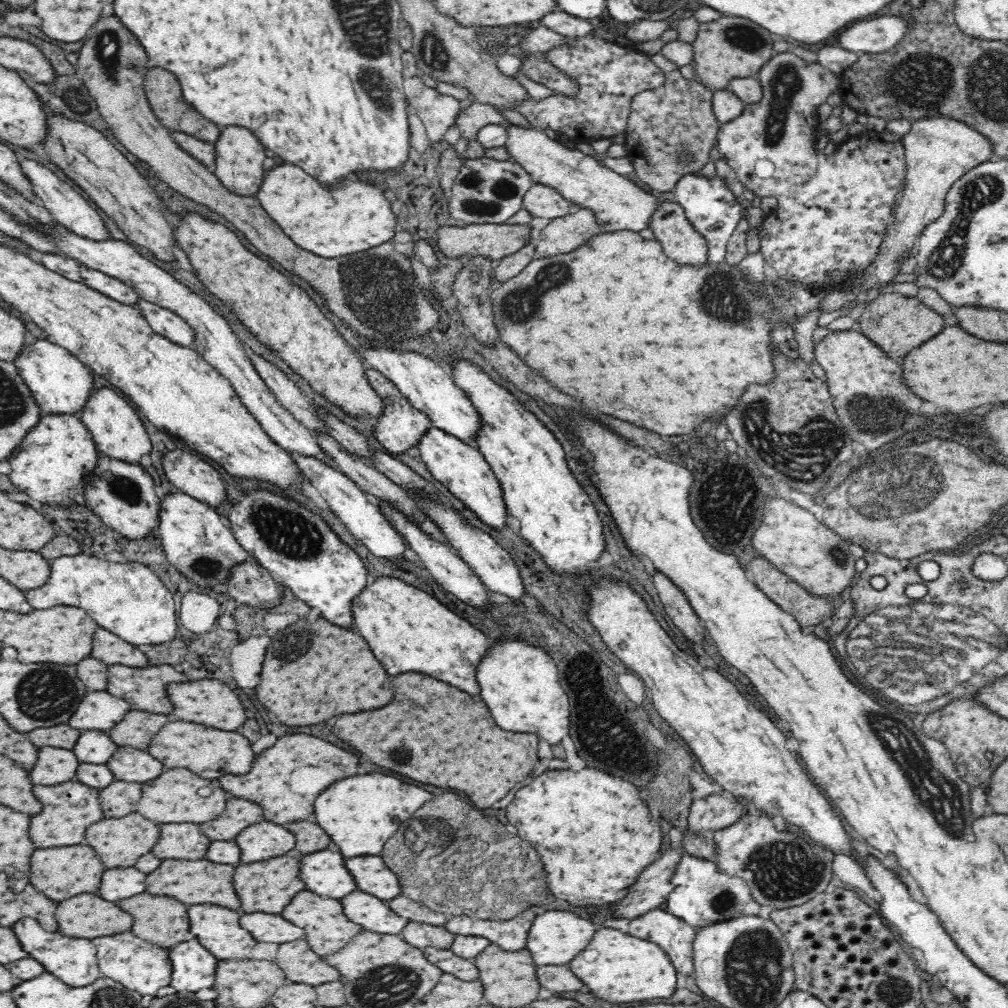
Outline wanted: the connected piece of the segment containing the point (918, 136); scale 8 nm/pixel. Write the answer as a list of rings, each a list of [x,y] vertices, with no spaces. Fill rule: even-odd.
[[[936,116],[919,119],[911,124],[910,131],[903,137],[905,150],[905,185],[898,206],[893,210],[894,217],[887,224],[883,241],[879,246],[880,252],[876,260],[866,268],[866,274],[860,287],[851,287],[850,283],[843,287],[849,288],[850,294],[858,296],[860,290],[870,290],[870,298],[879,294],[877,288],[894,285],[903,262],[912,255],[912,248],[928,224],[942,216],[948,190],[971,168],[992,158],[992,144],[978,132],[974,132],[964,122]]]

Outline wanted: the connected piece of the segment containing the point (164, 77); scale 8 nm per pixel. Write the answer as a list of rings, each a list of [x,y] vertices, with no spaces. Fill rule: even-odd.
[[[149,67],[143,81],[145,95],[149,100],[150,107],[154,115],[166,128],[173,128],[174,130],[188,133],[209,143],[215,143],[218,140],[222,127],[200,116],[191,107],[191,104],[185,100],[182,89],[180,88],[180,83],[172,72],[162,70],[160,67]]]

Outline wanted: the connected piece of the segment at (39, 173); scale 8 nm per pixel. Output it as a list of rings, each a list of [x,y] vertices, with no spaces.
[[[22,158],[19,165],[21,171],[31,182],[33,191],[37,194],[40,204],[44,205],[50,211],[54,221],[64,225],[68,231],[72,231],[74,234],[82,237],[88,237],[98,241],[112,239],[100,215],[72,186],[61,180],[50,169],[44,167],[44,165],[36,160]]]

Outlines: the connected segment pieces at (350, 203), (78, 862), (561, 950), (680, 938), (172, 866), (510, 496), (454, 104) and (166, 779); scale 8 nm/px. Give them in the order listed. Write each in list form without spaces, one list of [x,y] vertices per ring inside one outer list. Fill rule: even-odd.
[[[278,165],[267,171],[255,196],[300,249],[324,258],[371,250],[395,235],[396,215],[386,193],[356,176],[342,179],[335,189],[328,189],[296,165]]]
[[[76,844],[74,848],[44,848],[36,850],[36,854],[32,856],[30,882],[38,892],[44,892],[48,898],[60,902],[82,892],[94,894],[100,888],[100,878],[104,870],[104,864],[90,846]]]
[[[547,910],[546,912],[538,912],[534,922],[528,933],[528,950],[532,952],[532,958],[536,960],[536,964],[568,964],[570,960],[574,960],[576,954],[580,954],[586,944],[592,940],[596,928],[594,924],[588,920],[584,920],[572,912],[562,912],[562,910]]]
[[[654,909],[631,919],[629,933],[664,948],[672,964],[682,974],[693,974],[693,942],[696,929],[662,909]]]
[[[164,860],[158,870],[148,874],[148,892],[156,896],[172,896],[184,904],[224,904],[226,908],[238,910],[240,898],[232,886],[230,864],[214,864],[210,860]]]
[[[462,358],[446,369],[456,386],[467,393],[479,414],[481,425],[474,445],[500,482],[507,512],[520,521],[522,538],[542,555],[542,560],[554,574],[589,573],[588,563],[605,550],[602,522],[588,494],[568,470],[562,444],[481,367]]]
[[[424,86],[414,98],[412,105],[424,124],[431,142],[440,142],[450,126],[454,126],[460,116],[460,101],[450,95],[444,95],[434,88]]]
[[[184,768],[166,770],[156,780],[144,782],[142,798],[138,802],[138,812],[144,814],[148,820],[154,820],[154,822],[160,822],[160,824],[166,824],[166,822],[202,824],[202,822],[208,822],[208,820],[214,820],[216,816],[220,816],[224,812],[224,808],[226,808],[224,790],[216,788],[210,780],[204,780],[204,778],[196,776],[194,772],[184,770]],[[196,808],[202,808],[202,810],[208,810],[208,812],[192,812]],[[212,810],[216,810],[216,812],[212,812]],[[198,816],[204,816],[202,822],[198,822]]]

